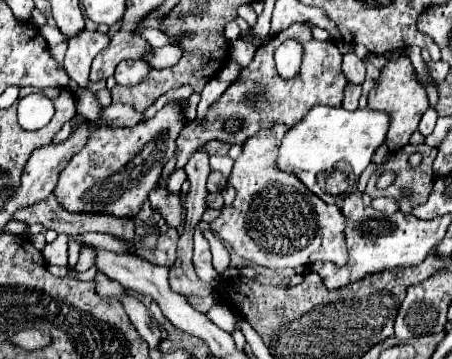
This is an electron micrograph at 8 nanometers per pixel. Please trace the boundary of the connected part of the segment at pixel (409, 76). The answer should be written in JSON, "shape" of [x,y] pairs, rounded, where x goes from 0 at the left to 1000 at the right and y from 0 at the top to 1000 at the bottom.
{"shape":[[[900,159],[869,164],[847,187],[830,248],[821,248],[821,259],[816,259],[816,298],[825,309],[861,315],[865,337],[861,337],[861,365],[856,365],[856,387],[852,387],[856,409],[865,421],[878,421],[878,415],[896,409],[896,398],[905,398],[909,376],[923,365],[931,320],[949,304],[940,242],[918,226],[914,181],[909,181],[909,170]]]}

